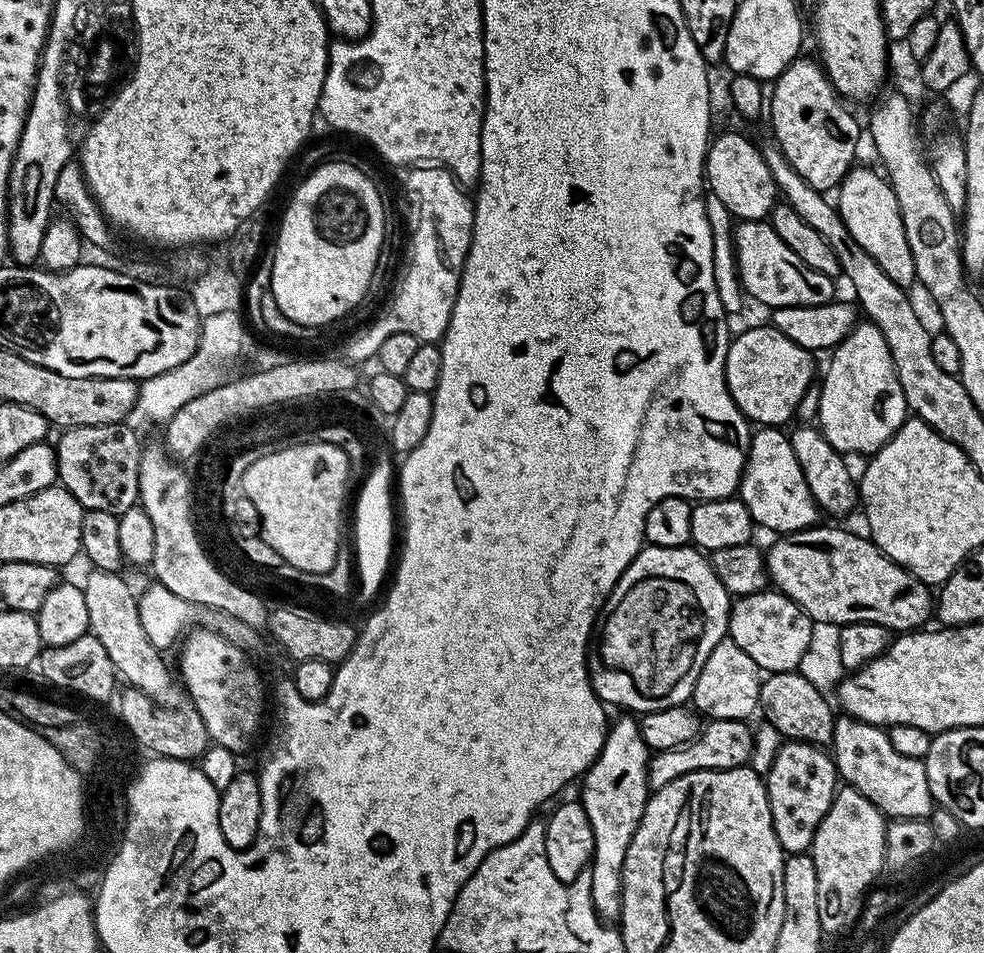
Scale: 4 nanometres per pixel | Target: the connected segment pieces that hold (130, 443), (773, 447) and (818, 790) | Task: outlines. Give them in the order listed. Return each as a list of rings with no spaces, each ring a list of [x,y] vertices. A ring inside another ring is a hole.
[[[126,422],[99,424],[98,426],[78,426],[65,428],[59,433],[60,441],[55,441],[56,479],[59,487],[65,488],[87,511],[102,510],[106,514],[121,516],[126,510],[137,507],[140,498],[140,454],[142,443],[137,429]]]
[[[760,426],[751,433],[748,445],[748,457],[744,463],[744,473],[740,479],[738,499],[750,510],[753,521],[760,524],[772,534],[787,534],[801,532],[804,528],[813,527],[817,523],[818,509],[810,494],[810,486],[806,486],[806,478],[802,474],[802,466],[798,466],[798,458],[794,458],[792,441],[787,431],[776,426]]]
[[[785,741],[780,745],[778,758],[774,758],[774,766],[770,766],[766,783],[772,825],[774,834],[778,834],[778,842],[785,853],[807,853],[838,791],[835,759],[823,747],[804,741]]]

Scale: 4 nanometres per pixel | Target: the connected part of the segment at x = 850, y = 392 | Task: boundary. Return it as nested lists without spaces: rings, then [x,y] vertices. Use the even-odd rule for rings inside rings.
[[[860,322],[843,342],[831,349],[829,356],[832,357],[824,380],[819,381],[818,427],[826,442],[842,454],[877,452],[910,416],[890,346],[886,346],[886,338],[882,338],[882,330],[876,324]]]

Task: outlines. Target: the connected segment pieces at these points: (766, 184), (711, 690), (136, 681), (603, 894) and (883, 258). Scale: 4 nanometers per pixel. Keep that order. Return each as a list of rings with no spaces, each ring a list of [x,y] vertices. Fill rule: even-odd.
[[[724,132],[709,143],[704,175],[711,195],[713,192],[717,202],[737,221],[763,220],[778,203],[778,189],[770,170],[766,170],[760,148],[740,132]]]
[[[725,638],[714,646],[714,650],[710,650],[710,658],[706,658],[698,674],[698,682],[694,682],[691,707],[708,720],[748,720],[760,703],[761,679],[762,670],[754,658],[750,658],[738,642]]]
[[[92,570],[89,573],[82,580],[82,587],[91,635],[102,642],[106,654],[110,654],[110,662],[116,667],[119,679],[125,685],[138,689],[157,702],[167,701],[167,696],[172,692],[172,676],[160,657],[163,656],[161,649],[153,646],[150,638],[146,638],[146,630],[142,630],[142,622],[138,618],[140,602],[137,593],[132,593],[131,586],[123,580],[120,572]]]
[[[624,714],[620,721],[613,723],[608,730],[608,737],[606,742],[602,746],[602,750],[598,754],[598,758],[588,768],[588,771],[584,773],[582,777],[582,785],[584,789],[581,790],[580,796],[578,796],[579,803],[584,805],[586,810],[586,818],[590,818],[590,830],[594,834],[594,850],[592,851],[592,859],[590,861],[590,871],[592,877],[590,878],[590,898],[594,902],[594,910],[597,916],[605,922],[616,922],[620,918],[620,907],[622,906],[622,870],[624,869],[624,859],[626,858],[626,850],[630,846],[630,838],[634,838],[634,830],[640,825],[640,819],[644,813],[644,807],[648,805],[648,797],[650,795],[650,789],[648,786],[648,762],[650,759],[650,749],[646,741],[642,738],[640,733],[640,725],[631,715]]]
[[[853,167],[844,177],[838,189],[838,211],[842,222],[846,222],[846,230],[854,234],[854,239],[883,272],[893,282],[898,282],[902,289],[911,289],[911,284],[917,283],[914,270],[914,254],[910,254],[910,242],[906,242],[906,230],[902,230],[902,214],[898,210],[898,198],[892,185],[879,171],[872,168]],[[880,175],[880,176],[879,176]]]

